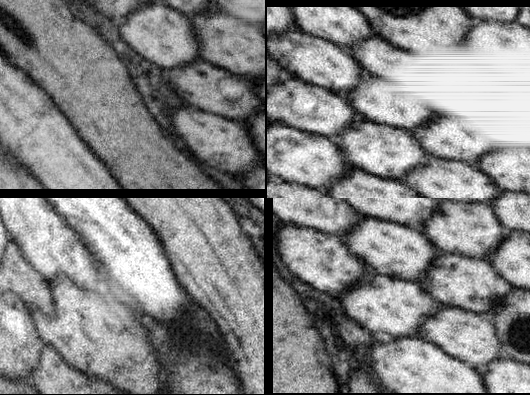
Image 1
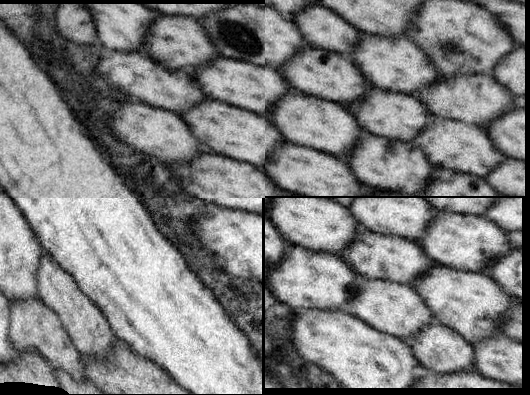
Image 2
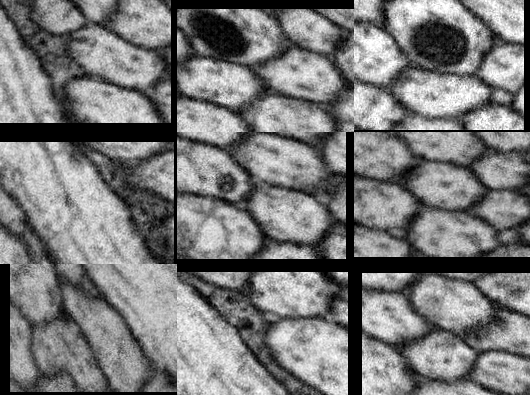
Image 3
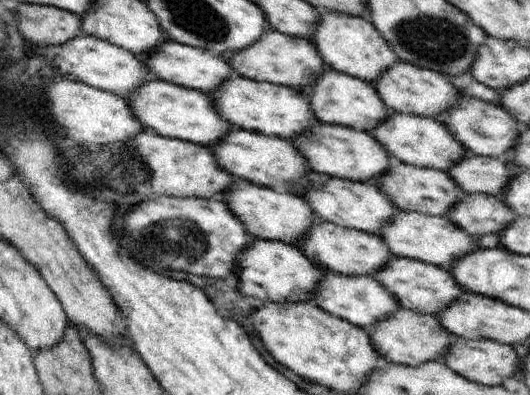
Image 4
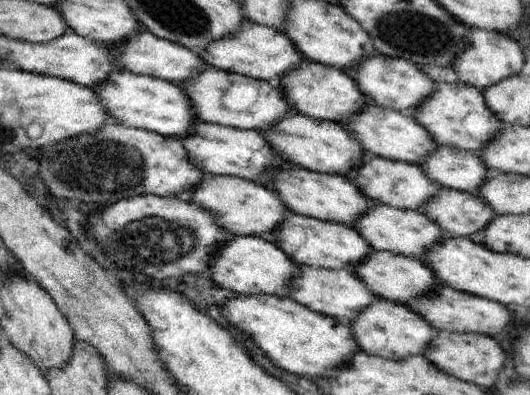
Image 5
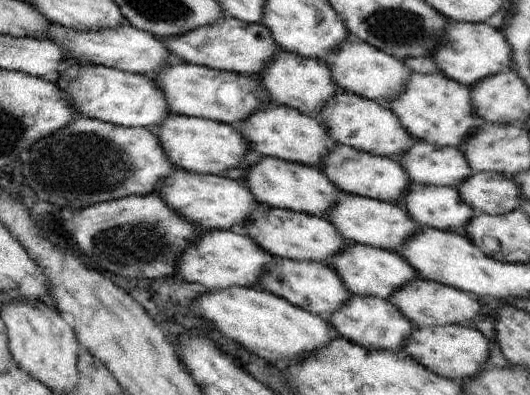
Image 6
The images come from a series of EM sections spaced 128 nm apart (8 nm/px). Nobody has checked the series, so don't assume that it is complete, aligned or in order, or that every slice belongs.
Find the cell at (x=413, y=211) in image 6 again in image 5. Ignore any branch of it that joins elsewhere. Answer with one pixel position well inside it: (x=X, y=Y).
(x=460, y=214)

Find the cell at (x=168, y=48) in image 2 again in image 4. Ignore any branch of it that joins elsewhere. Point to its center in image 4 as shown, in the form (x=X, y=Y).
(x=126, y=22)

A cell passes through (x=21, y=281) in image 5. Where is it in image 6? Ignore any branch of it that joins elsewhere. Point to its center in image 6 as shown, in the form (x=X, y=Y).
(x=43, y=342)

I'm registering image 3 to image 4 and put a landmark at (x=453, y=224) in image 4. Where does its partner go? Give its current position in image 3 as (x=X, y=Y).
(x=453, y=217)

